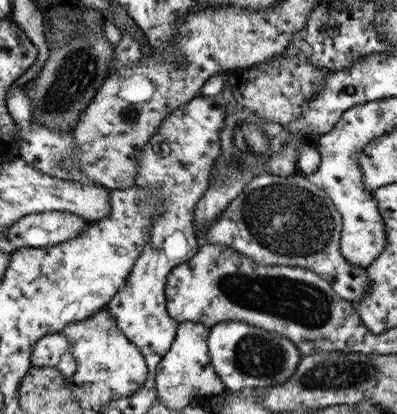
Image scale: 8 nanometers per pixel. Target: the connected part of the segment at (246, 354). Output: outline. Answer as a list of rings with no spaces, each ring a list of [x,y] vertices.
[[[220,322],[209,330],[207,347],[210,362],[214,367],[215,373],[225,384],[226,390],[245,391],[251,388],[264,388],[282,384],[288,378],[292,378],[302,353],[296,345],[285,336],[274,331],[264,330],[263,328],[246,324],[246,322]]]

